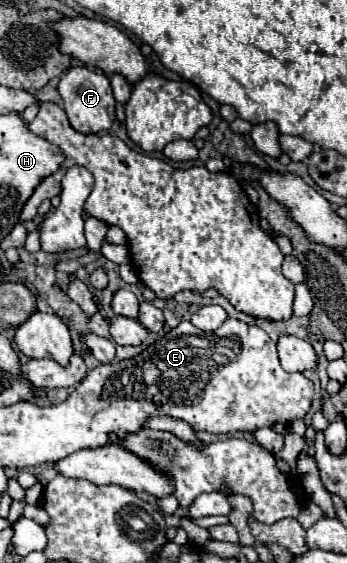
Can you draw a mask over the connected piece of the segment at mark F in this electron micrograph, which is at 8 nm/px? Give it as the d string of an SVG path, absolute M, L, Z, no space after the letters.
M72 67L68 73L62 75L58 83L58 93L64 101L64 111L70 119L70 125L80 133L98 133L112 127L112 121L116 119L116 99L112 95L110 81L104 73L96 73L88 67Z

